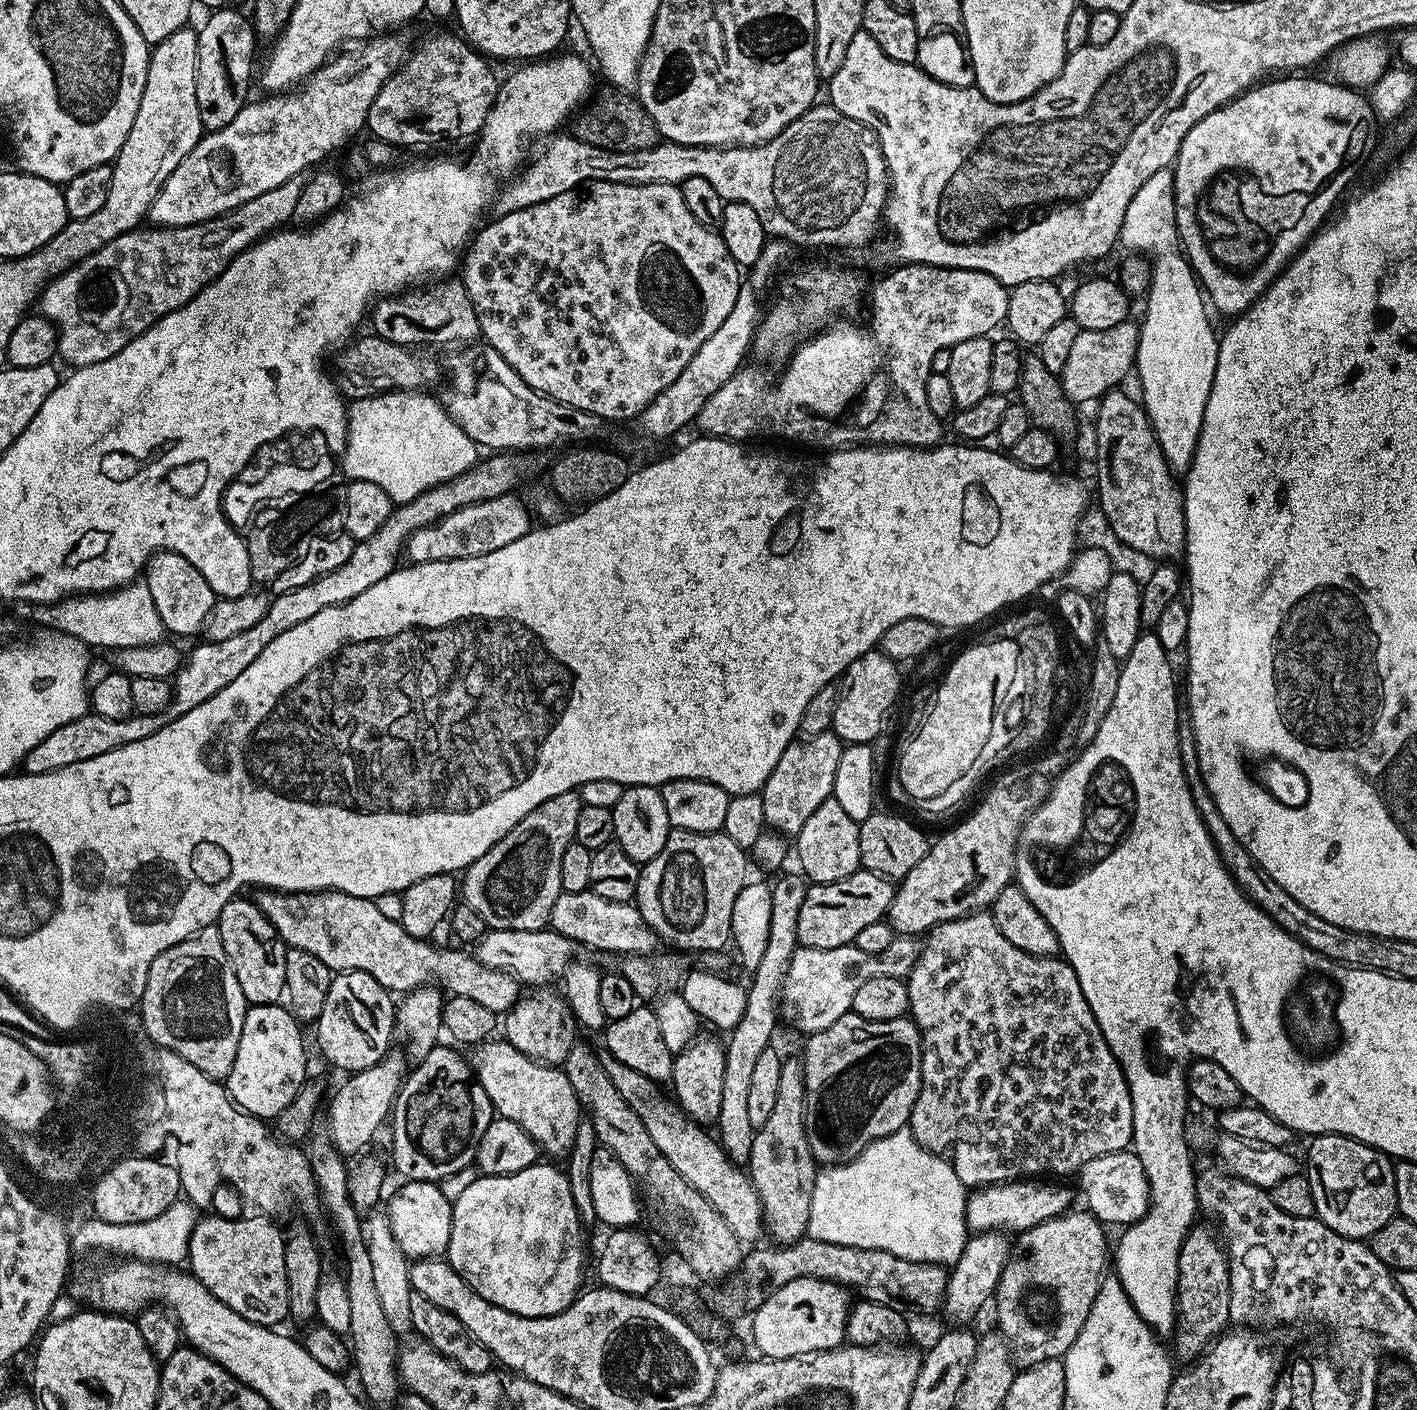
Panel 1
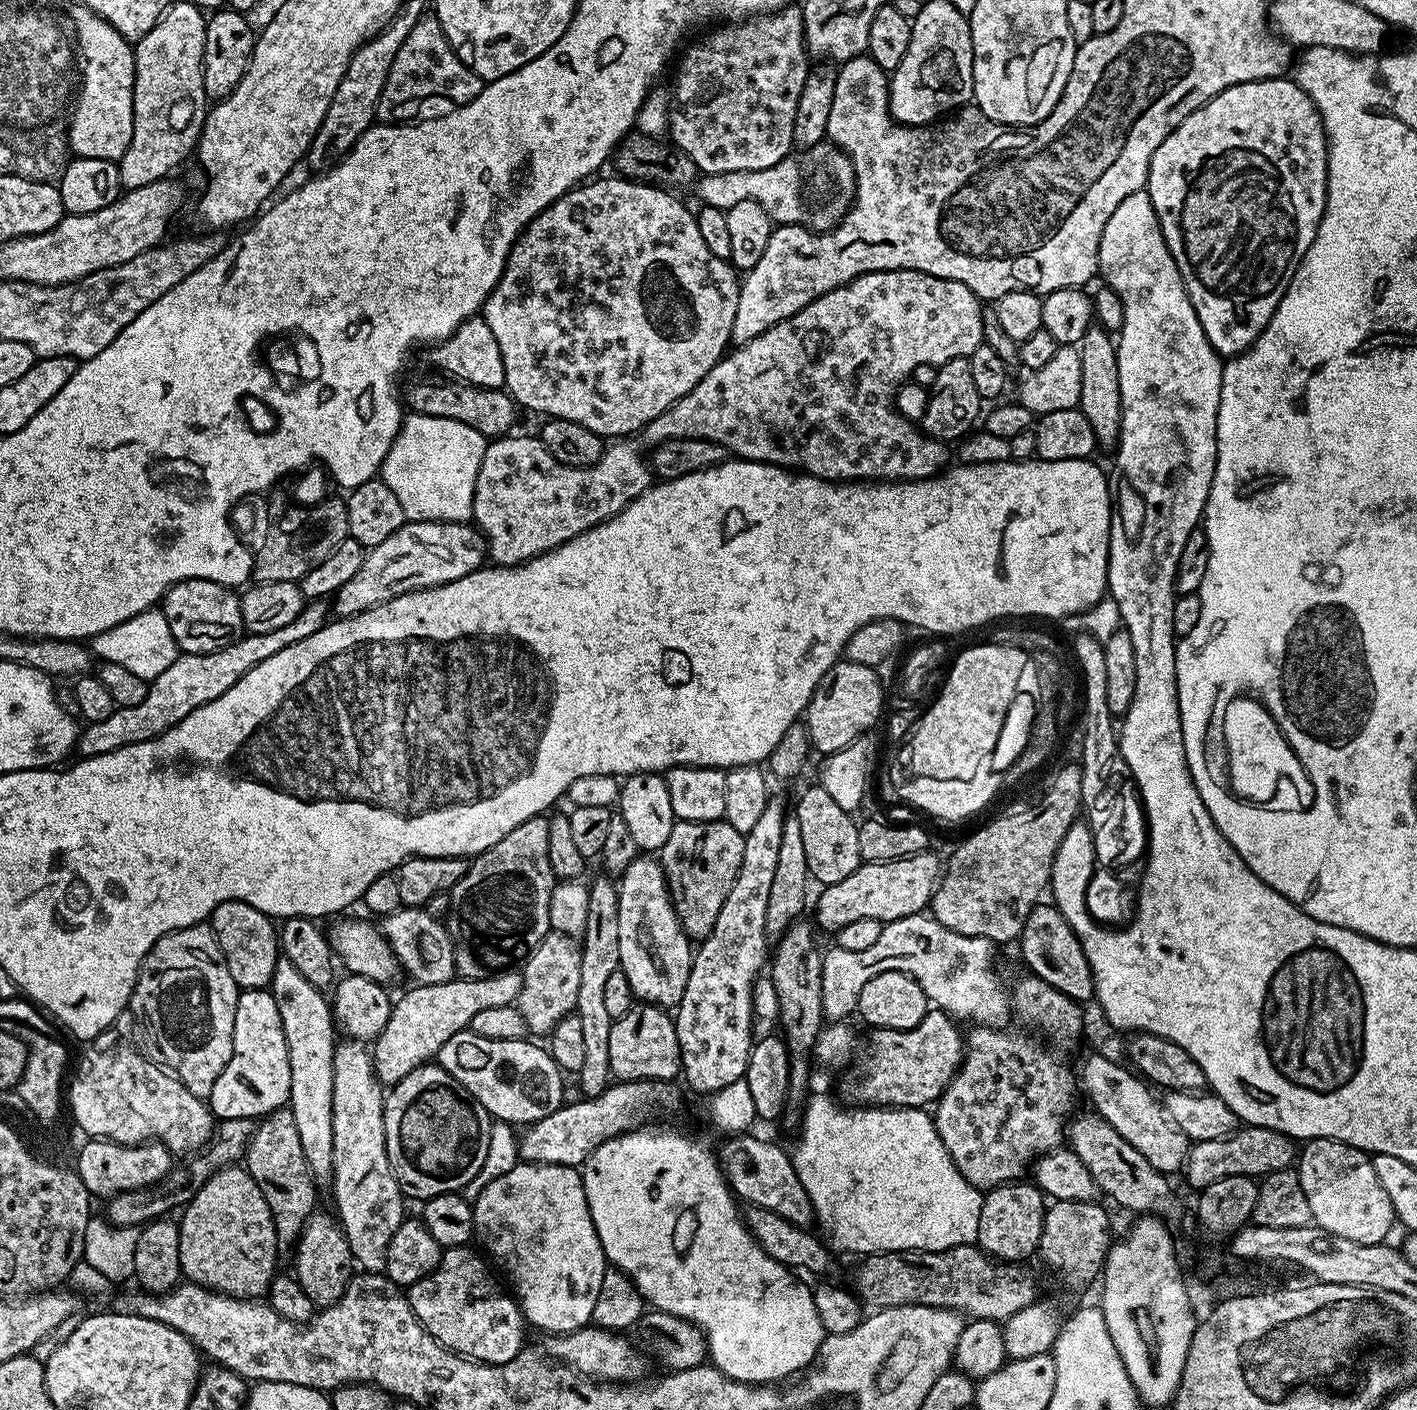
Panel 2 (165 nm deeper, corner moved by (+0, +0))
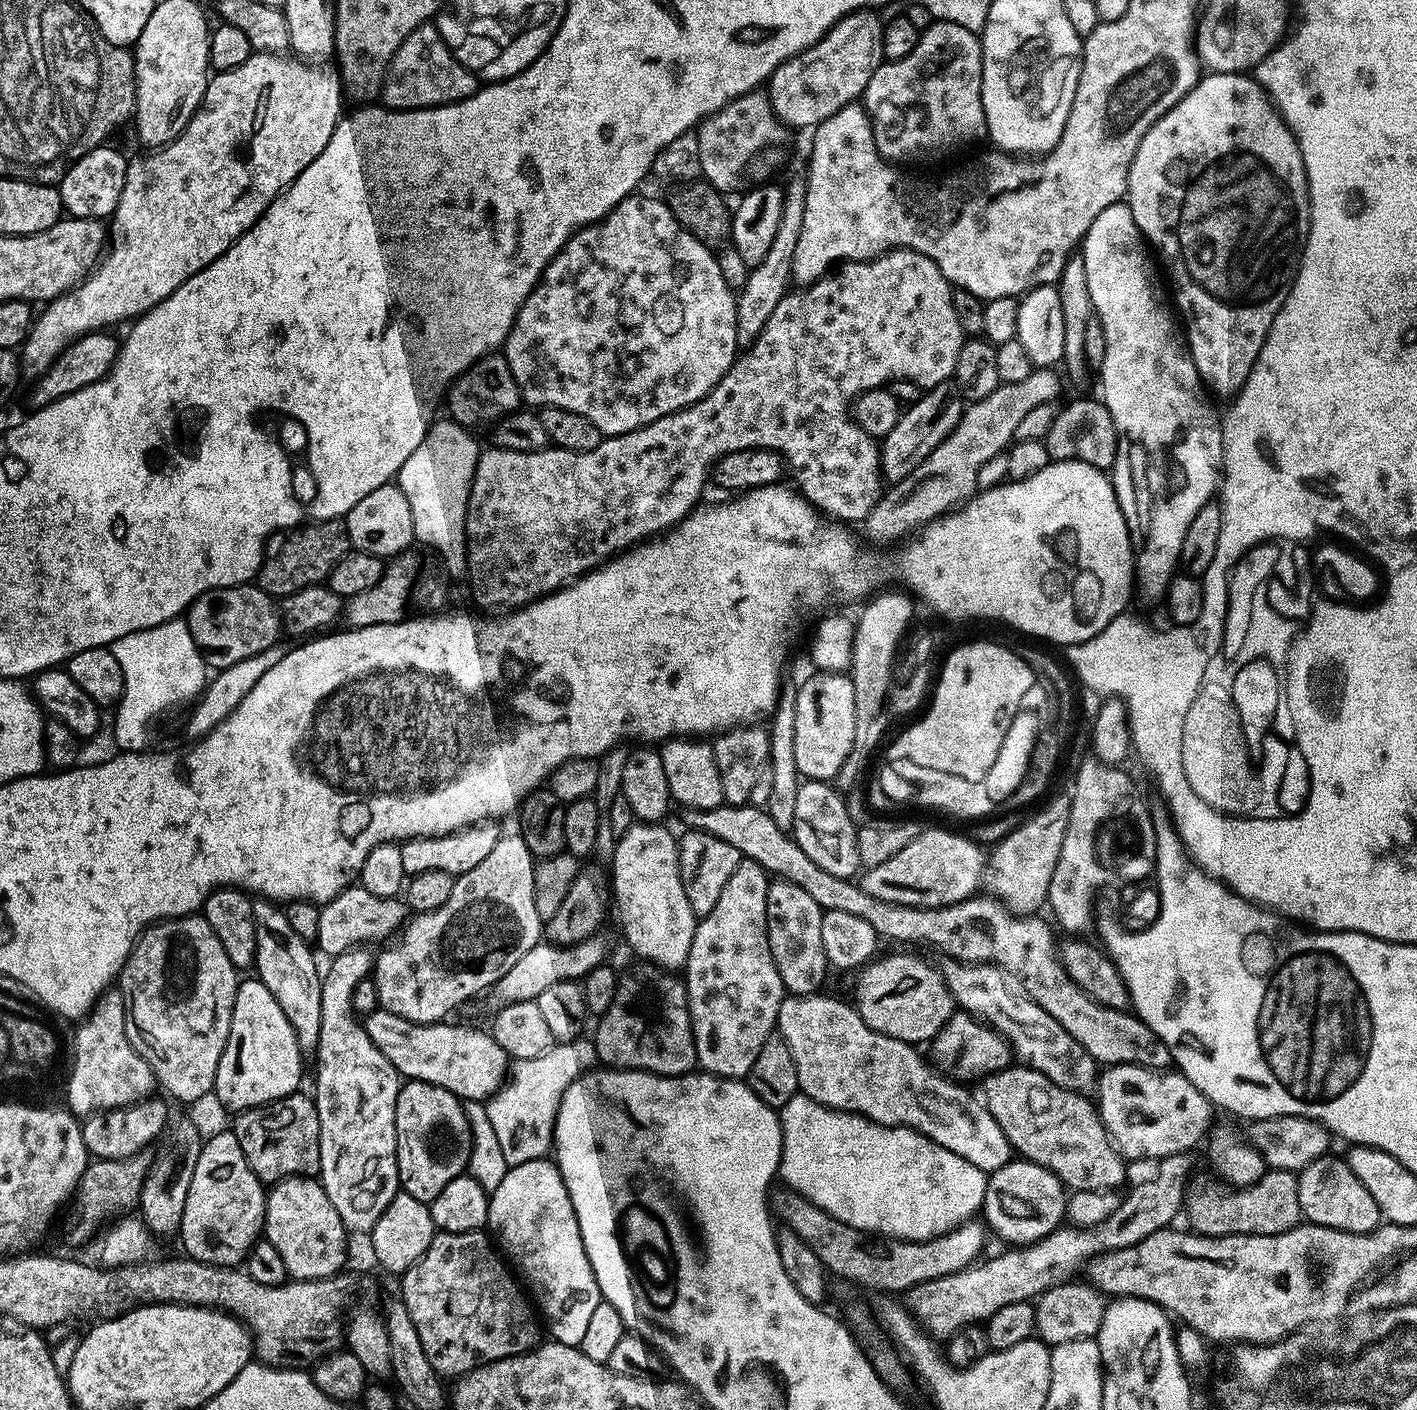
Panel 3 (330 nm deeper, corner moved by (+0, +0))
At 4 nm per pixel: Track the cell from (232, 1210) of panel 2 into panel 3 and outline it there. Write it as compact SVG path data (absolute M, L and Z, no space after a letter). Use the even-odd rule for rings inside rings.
M232 1130L205 1139L194 1165L193 1178L190 1180L189 1193L186 1196L185 1209L182 1210L178 1229L178 1237L180 1236L185 1250L188 1251L185 1253L193 1260L201 1260L204 1264L223 1268L243 1265L244 1257L262 1236L265 1195L265 1185L247 1164L242 1147Z

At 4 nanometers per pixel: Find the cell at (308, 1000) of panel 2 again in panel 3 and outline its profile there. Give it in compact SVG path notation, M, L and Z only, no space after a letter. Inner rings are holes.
M267 898L252 900L252 909L256 919L256 963L254 972L258 979L274 994L274 1002L282 1006L286 1022L294 1026L298 1046L304 1054L315 1053L318 1046L318 1034L322 1026L322 998L320 997L321 969L316 969L316 960L312 957L309 941L302 938L290 926L283 907L277 901Z

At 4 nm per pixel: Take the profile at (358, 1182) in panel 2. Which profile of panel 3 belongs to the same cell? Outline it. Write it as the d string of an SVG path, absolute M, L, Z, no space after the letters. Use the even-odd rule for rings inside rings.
M357 946L346 950L342 954L331 957L327 961L328 969L326 967L323 969L322 979L320 981L322 1026L318 1034L318 1046L314 1053L314 1059L316 1059L316 1092L314 1091L314 1099L318 1112L318 1126L320 1127L320 1167L318 1169L318 1181L329 1196L335 1210L338 1210L338 1214L341 1215L341 1220L345 1227L353 1233L362 1232L365 1234L371 1233L373 1226L378 1222L378 1218L382 1218L382 1210L386 1210L386 1206L390 1206L390 1202L396 1196L397 1192L401 1191L398 1162L396 1161L396 1103L398 1102L402 1077L398 1070L394 1070L394 1066L390 1066L390 1062L386 1062L386 1054L382 1054L382 1050L378 1050L378 1046L374 1046L374 1042L370 1042L363 1023L358 1019L357 1013L352 1011L352 999L354 998L354 990L358 986L358 982L369 979L370 973L374 968L373 953L370 954L368 951L369 949L367 947Z

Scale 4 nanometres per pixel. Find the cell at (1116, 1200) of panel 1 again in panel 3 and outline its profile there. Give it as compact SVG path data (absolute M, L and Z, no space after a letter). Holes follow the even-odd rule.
M788 994L778 1008L776 1032L794 1054L803 1095L827 1108L853 1112L888 1128L912 1128L986 1174L1014 1159L1014 1149L983 1099L975 1100L963 1083L945 1076L925 1057L924 1061L913 1045L866 1026L849 1001L824 995Z

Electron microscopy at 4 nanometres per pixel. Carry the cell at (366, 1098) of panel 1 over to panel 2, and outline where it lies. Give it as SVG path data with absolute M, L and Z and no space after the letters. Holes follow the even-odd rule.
M505 970L486 978L453 978L450 982L412 986L401 1000L393 1003L390 1018L371 1049L372 1065L381 1085L391 1086L402 1082L410 1070L435 1061L442 1046L446 1046L454 1034L472 1025L474 1014L492 1006L516 1004L520 999L523 977L523 971Z

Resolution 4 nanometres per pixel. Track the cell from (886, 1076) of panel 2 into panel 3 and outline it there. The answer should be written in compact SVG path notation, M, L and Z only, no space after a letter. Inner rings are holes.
M963 1010L953 1011L951 1018L942 1026L939 1034L930 1041L932 1056L930 1060L945 1076L957 1082L969 1082L977 1076L991 1076L1013 1063L1014 1053L1008 1041L996 1031L988 1027L983 1020Z

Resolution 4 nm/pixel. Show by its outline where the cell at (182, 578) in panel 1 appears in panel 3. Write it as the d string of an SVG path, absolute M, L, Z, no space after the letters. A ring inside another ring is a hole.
M252 582L233 588L215 588L212 592L202 594L188 607L186 619L194 642L204 654L205 664L212 670L234 666L234 662L242 662L244 658L254 658L256 654L262 654L264 650L277 644L282 636L277 601Z

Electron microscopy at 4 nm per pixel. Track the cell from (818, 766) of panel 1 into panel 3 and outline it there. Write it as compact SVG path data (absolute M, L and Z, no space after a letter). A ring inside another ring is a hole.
M741 859L738 870L730 874L730 882L722 890L722 895L718 897L718 903L710 914L699 917L694 942L690 942L690 954L688 963L682 972L684 987L688 989L688 1013L692 1023L692 1033L694 1034L694 1046L696 1047L696 1062L703 1071L710 1076L724 1076L728 1080L738 1080L747 1077L748 1071L754 1066L754 1058L758 1058L762 1046L776 1032L776 1019L778 1018L778 1008L782 1006L785 998L784 983L782 974L778 974L778 966L774 966L774 958L770 954L770 942L768 941L768 927L766 926L766 890L770 883L769 873L765 872L764 867L753 860Z

